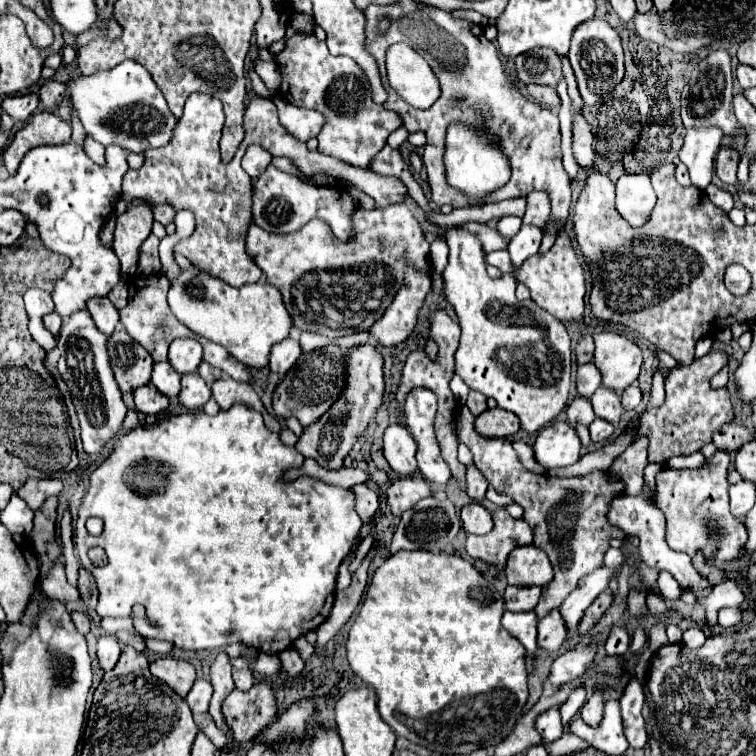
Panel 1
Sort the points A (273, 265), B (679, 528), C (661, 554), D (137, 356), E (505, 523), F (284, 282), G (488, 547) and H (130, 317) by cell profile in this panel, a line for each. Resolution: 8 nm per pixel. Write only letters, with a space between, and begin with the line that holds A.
A F
B
C
D
E G
H

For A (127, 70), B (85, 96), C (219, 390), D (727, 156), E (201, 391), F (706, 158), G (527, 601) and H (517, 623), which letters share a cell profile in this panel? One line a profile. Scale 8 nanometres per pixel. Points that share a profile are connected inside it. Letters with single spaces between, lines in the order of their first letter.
A B
C
D
E
F
G
H

